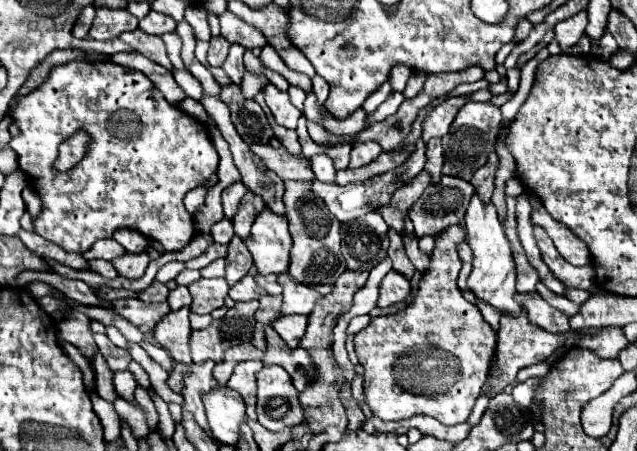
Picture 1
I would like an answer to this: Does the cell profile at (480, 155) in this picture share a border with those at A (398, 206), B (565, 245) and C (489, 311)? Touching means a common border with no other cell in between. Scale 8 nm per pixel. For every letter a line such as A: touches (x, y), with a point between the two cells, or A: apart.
A: apart
B: apart
C: apart

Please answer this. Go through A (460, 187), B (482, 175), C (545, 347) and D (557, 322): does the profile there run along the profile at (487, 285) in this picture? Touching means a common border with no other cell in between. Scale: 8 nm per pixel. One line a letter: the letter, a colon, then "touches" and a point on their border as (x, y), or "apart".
A: touches (467, 206)
B: touches (481, 200)
C: touches (513, 315)
D: touches (518, 302)

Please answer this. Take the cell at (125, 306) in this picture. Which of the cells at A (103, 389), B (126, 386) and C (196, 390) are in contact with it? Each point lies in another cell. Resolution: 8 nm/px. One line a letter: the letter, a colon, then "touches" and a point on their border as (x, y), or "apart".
A: apart
B: apart
C: apart

